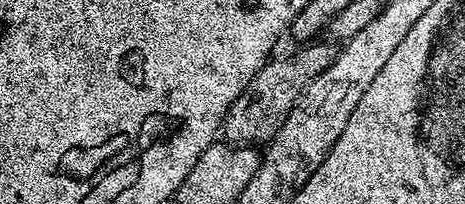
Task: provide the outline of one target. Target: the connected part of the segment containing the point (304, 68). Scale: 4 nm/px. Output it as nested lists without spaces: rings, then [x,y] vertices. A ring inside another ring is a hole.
[[[313,41],[308,45],[298,46],[294,55],[285,55],[282,59],[270,58],[269,62],[251,77],[247,89],[239,93],[239,97],[229,107],[223,124],[223,135],[234,145],[265,145],[279,133],[283,121],[291,113],[291,109],[301,98],[301,94],[331,65],[337,56],[338,48],[332,42]]]

